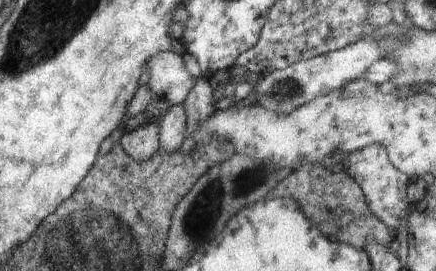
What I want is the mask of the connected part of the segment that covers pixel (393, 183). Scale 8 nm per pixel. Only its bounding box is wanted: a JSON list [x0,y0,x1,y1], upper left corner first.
[342,144,412,239]

